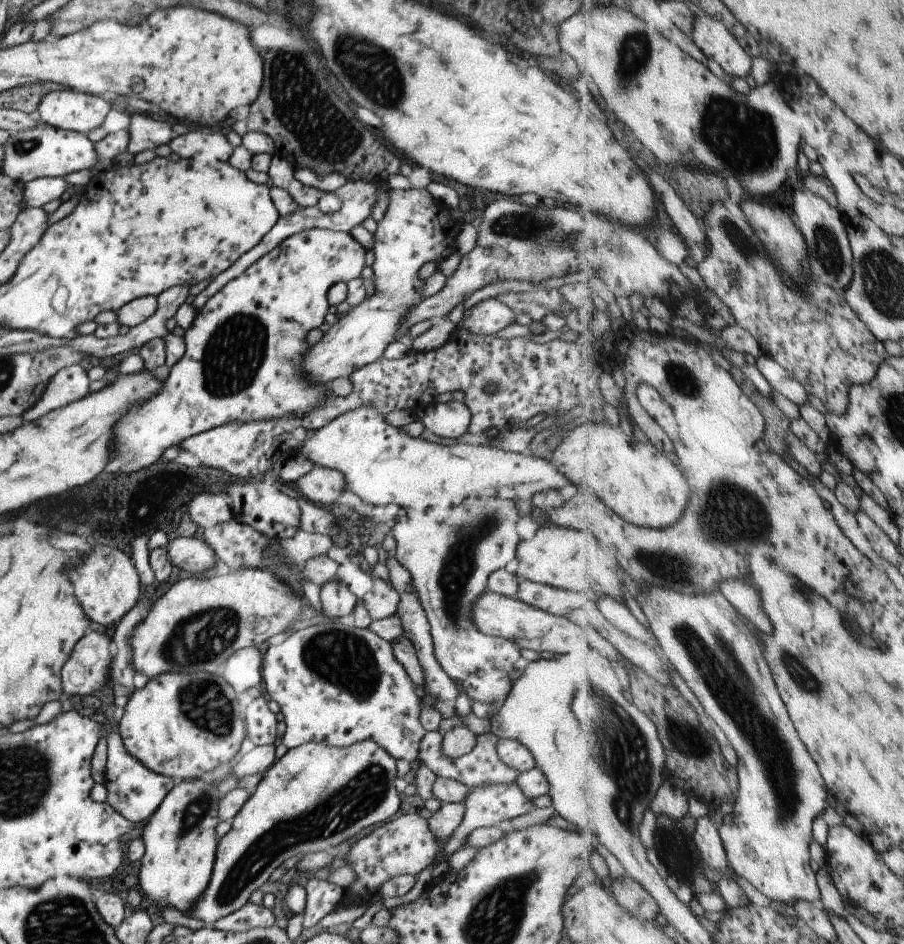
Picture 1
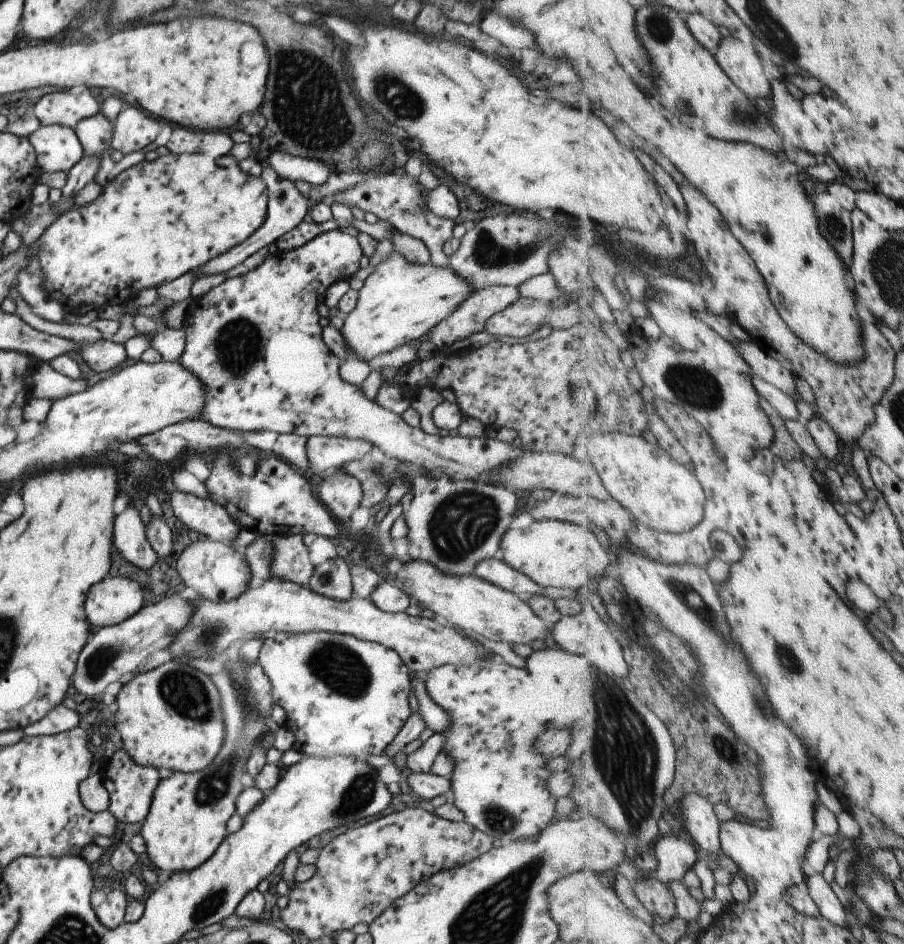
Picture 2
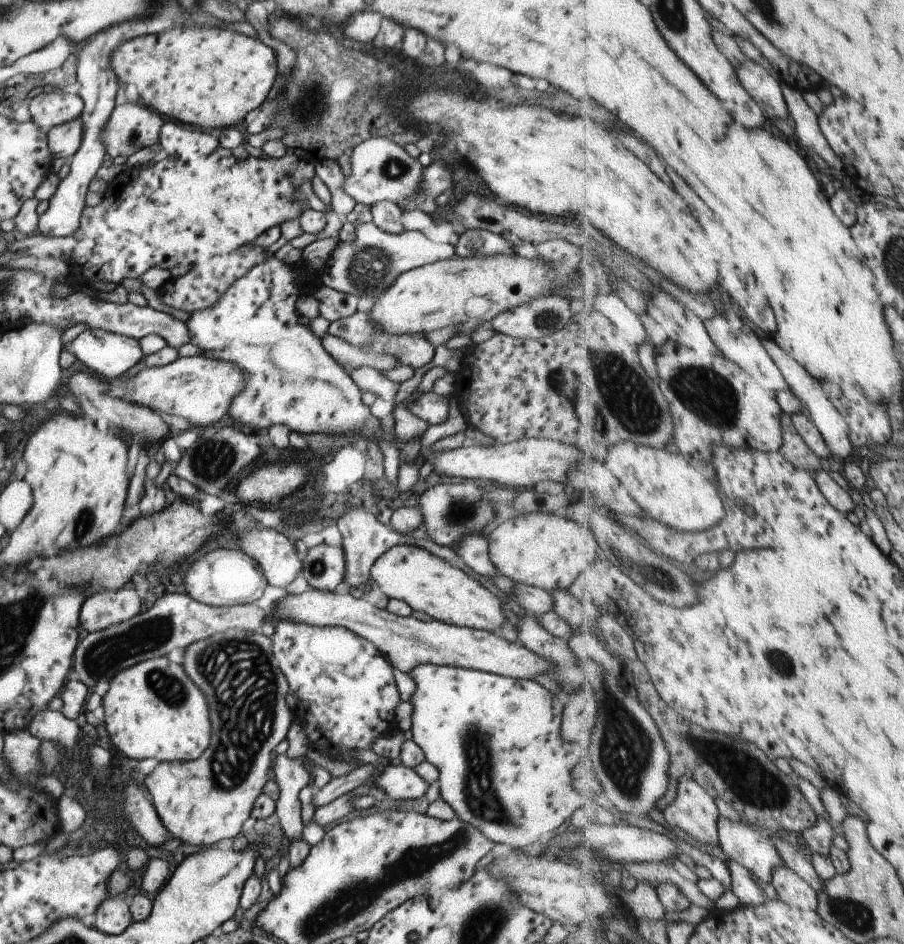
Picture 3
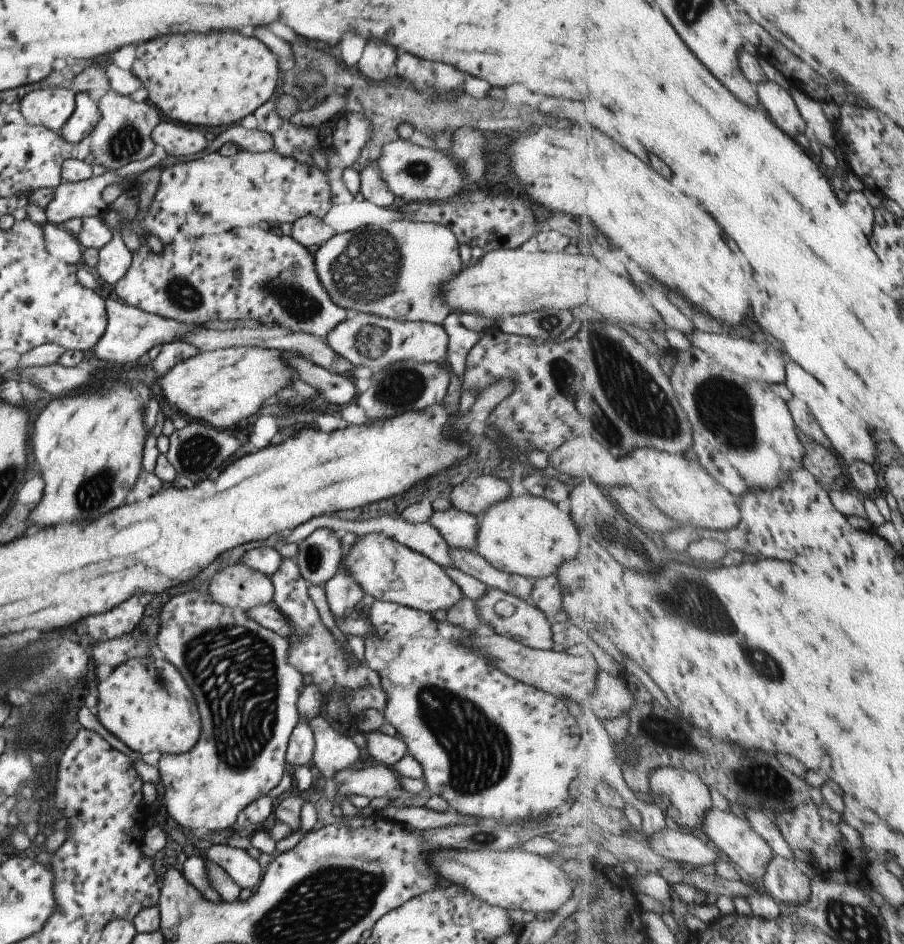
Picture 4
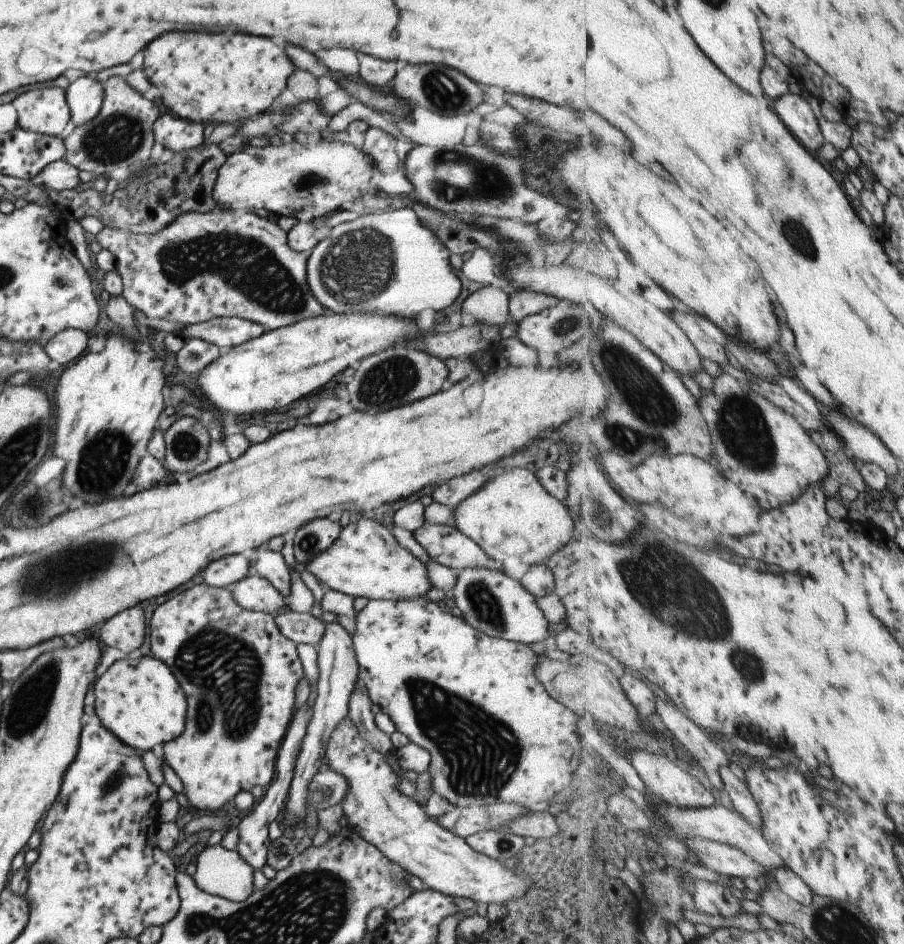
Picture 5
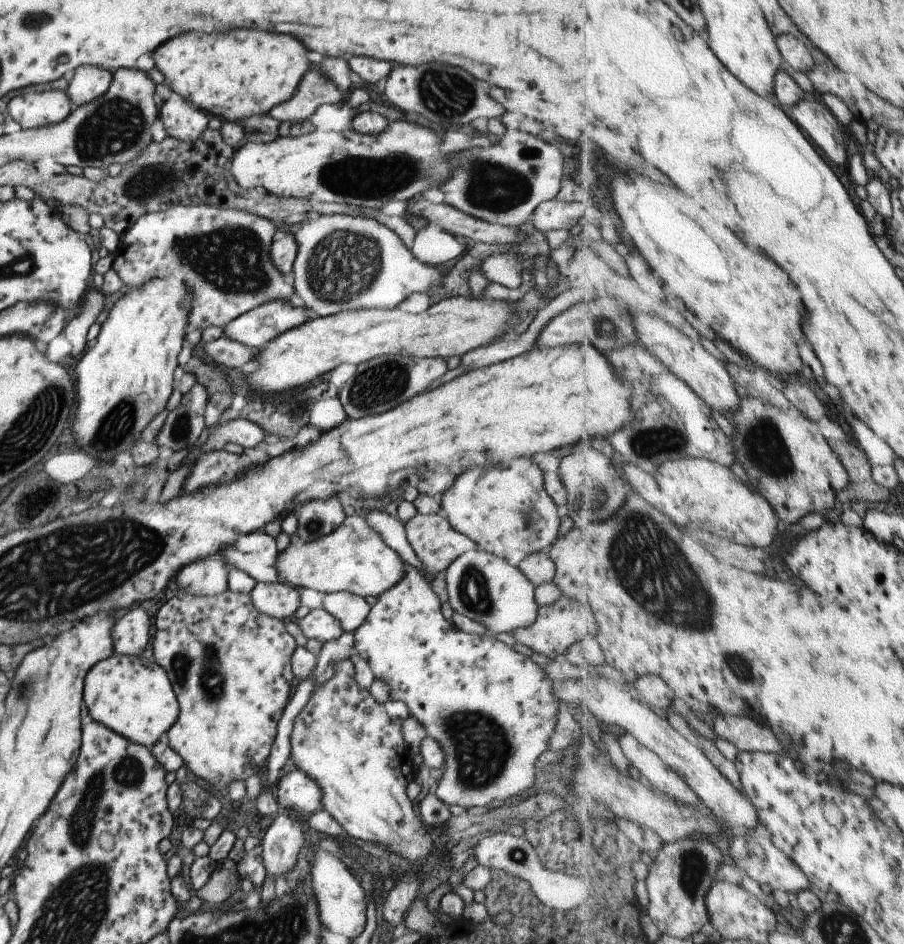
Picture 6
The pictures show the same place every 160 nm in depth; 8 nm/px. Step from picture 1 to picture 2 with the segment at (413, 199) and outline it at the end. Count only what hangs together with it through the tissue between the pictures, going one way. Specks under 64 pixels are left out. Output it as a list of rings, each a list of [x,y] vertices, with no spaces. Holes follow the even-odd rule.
[[[392,250],[358,290],[356,305],[344,316],[340,333],[344,344],[369,362],[374,356],[385,354],[399,345],[418,339],[438,322],[450,315],[470,295],[469,283],[456,272],[433,263],[416,264],[406,261]]]

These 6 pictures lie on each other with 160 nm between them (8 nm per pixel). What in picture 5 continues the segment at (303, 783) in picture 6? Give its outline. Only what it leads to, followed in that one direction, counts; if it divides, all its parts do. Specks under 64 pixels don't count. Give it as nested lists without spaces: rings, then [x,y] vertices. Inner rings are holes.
[[[322,767],[307,786],[306,805],[313,810],[322,810],[339,804],[347,792],[347,782],[335,770]]]

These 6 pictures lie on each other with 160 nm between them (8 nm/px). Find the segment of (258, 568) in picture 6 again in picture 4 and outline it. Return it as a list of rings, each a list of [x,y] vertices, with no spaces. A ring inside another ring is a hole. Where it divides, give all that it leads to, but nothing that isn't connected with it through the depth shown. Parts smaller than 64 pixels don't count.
[[[281,557],[279,566],[270,574],[273,587],[272,603],[276,609],[286,618],[289,628],[295,628],[288,640],[288,661],[297,667],[303,674],[311,676],[311,683],[316,684],[320,694],[333,690],[333,688],[351,688],[355,690],[359,686],[371,683],[371,670],[361,661],[361,668],[347,668],[345,658],[337,644],[333,642],[331,634],[319,621],[317,610],[307,596],[308,582],[299,574],[297,565],[291,559]]]

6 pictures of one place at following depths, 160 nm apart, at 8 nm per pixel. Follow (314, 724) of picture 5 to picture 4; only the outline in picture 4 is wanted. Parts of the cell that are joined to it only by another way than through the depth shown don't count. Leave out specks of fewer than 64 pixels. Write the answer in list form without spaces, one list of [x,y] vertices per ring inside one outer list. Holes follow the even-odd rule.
[[[342,563],[336,574],[321,584],[321,587],[324,589],[327,608],[334,621],[342,621],[357,614],[356,604],[361,600],[364,592],[344,572]]]

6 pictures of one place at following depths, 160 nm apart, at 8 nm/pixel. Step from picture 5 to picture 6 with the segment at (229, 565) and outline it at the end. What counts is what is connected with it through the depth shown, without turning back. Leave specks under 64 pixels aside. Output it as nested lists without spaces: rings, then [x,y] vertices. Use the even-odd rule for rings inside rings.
[[[207,556],[185,564],[175,574],[175,588],[184,594],[193,596],[214,596],[227,589],[227,570],[219,556]]]

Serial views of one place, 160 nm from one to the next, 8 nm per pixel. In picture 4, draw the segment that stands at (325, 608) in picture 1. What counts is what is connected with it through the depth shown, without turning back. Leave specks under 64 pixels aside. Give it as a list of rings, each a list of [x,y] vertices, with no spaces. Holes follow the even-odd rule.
[[[321,527],[300,540],[296,550],[299,574],[309,583],[323,584],[340,566],[343,548],[333,531]]]

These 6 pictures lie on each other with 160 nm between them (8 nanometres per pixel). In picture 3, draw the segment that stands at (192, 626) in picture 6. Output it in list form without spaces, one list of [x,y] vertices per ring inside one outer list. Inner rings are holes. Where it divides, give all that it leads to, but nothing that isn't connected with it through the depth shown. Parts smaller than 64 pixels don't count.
[[[227,629],[215,634],[207,635],[204,639],[189,643],[183,652],[182,664],[185,674],[191,678],[191,682],[195,682],[195,686],[203,692],[205,700],[207,700],[207,710],[209,710],[209,720],[211,720],[211,740],[205,747],[205,750],[199,757],[193,760],[181,762],[158,762],[150,774],[143,780],[143,784],[147,788],[147,796],[153,800],[153,806],[168,832],[168,838],[179,838],[183,844],[189,846],[197,846],[196,848],[205,848],[217,846],[216,844],[225,838],[234,838],[237,833],[242,830],[242,824],[249,817],[248,814],[252,809],[254,800],[261,794],[264,784],[271,780],[271,770],[273,762],[273,748],[283,740],[287,729],[293,720],[293,711],[290,710],[285,702],[285,694],[288,692],[288,684],[279,668],[276,658],[272,655],[272,642],[269,637],[265,637],[262,633],[249,633],[243,629]]]

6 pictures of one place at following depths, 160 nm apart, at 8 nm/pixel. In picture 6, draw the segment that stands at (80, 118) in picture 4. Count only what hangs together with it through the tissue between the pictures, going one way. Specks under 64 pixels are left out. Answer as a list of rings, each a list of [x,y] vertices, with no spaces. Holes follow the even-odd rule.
[[[81,66],[73,72],[73,78],[65,90],[69,101],[76,106],[83,106],[104,94],[111,83],[112,70],[97,66]]]

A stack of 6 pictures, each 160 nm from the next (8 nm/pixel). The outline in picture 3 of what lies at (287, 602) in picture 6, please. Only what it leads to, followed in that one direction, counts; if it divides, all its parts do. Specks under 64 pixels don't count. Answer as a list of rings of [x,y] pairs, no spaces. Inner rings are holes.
[[[215,550],[205,556],[201,556],[193,566],[189,568],[183,579],[185,594],[194,601],[214,607],[230,607],[251,603],[261,596],[266,581],[258,564],[243,551],[239,550]]]

